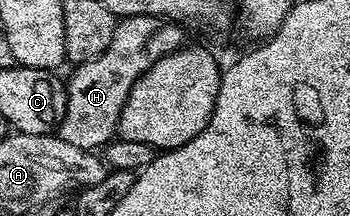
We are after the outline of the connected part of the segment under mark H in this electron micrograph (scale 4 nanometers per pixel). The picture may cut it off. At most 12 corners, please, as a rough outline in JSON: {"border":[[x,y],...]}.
{"border":[[124,17],[66,86],[57,136],[110,144],[133,85],[183,48],[181,24]]}

